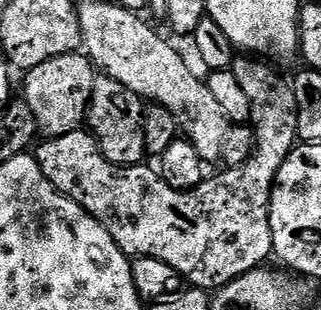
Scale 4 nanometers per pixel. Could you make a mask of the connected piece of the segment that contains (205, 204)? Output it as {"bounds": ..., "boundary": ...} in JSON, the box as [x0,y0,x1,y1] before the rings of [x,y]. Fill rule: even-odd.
{"bounds":[35,55,299,291],"boundary":[[[253,55],[234,56],[231,71],[235,79],[239,79],[239,87],[243,87],[247,100],[251,103],[255,148],[242,165],[226,168],[222,177],[210,176],[194,189],[176,189],[162,179],[156,168],[148,169],[148,164],[112,165],[101,154],[97,138],[84,128],[62,137],[42,140],[36,146],[35,156],[41,162],[43,175],[64,197],[69,197],[79,203],[79,207],[86,209],[107,230],[111,239],[115,239],[126,257],[159,259],[167,263],[167,267],[175,267],[175,271],[179,271],[190,286],[206,291],[222,289],[224,285],[250,273],[252,269],[262,268],[268,262],[265,260],[274,256],[269,218],[273,184],[279,167],[283,167],[292,149],[297,148],[299,138],[292,84],[288,80],[284,81],[272,67],[274,68],[268,60],[258,59]]]}

